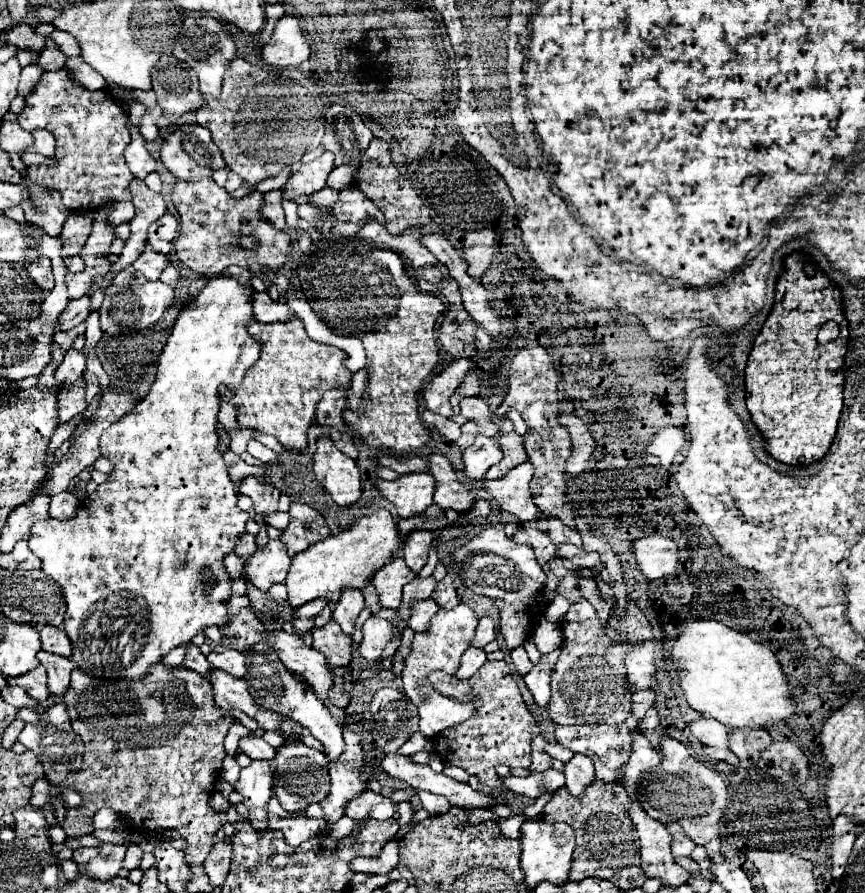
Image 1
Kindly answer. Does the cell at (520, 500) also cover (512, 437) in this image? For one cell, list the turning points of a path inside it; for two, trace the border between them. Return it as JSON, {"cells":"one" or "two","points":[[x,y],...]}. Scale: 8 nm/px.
{"cells":"two","points":[[486,479],[496,480],[502,478],[515,466],[528,461]]}

